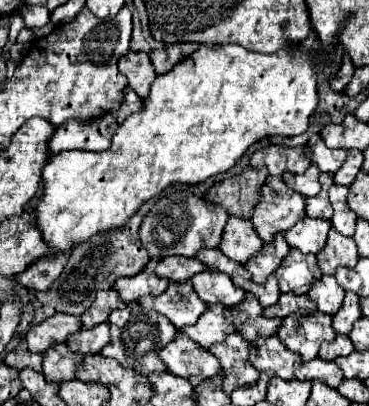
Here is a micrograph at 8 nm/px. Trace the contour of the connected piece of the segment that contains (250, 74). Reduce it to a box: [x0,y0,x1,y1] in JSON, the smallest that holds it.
[30,45,318,257]

